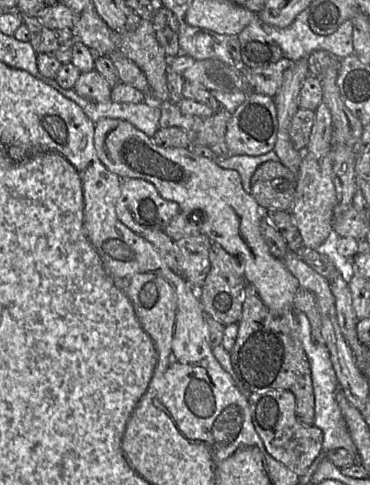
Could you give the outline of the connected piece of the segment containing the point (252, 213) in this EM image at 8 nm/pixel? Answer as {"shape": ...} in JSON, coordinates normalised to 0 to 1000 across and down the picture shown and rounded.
{"shape":[[[327,245],[265,247],[254,266],[254,301],[265,326],[295,353],[327,369],[386,369],[411,377],[443,410],[484,423],[486,437],[516,437],[535,454],[538,478],[649,538],[668,586],[692,596],[735,645],[797,643],[792,627],[814,594],[808,581],[730,520],[703,468],[716,435],[659,392],[638,351],[605,348],[511,307],[430,301]]]}

